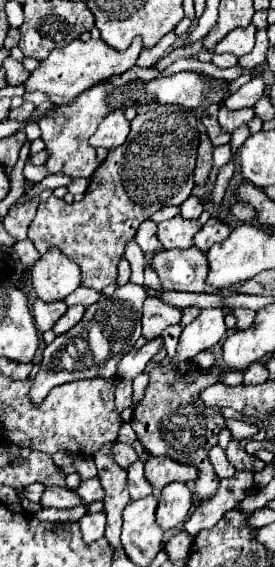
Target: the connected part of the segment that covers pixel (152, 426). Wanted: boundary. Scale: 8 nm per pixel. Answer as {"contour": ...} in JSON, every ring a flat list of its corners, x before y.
{"contour":[[153,366,143,400,137,402,131,420,137,440,151,456,169,456,201,470,201,476,195,482,195,492,201,500,211,498,217,492,219,480,209,462,209,450,217,444,219,432,227,426,221,408,205,410,205,406,197,406,197,394,205,390,205,386,221,382,223,372,227,372,227,368,221,366,211,366,207,372,199,366]]}

